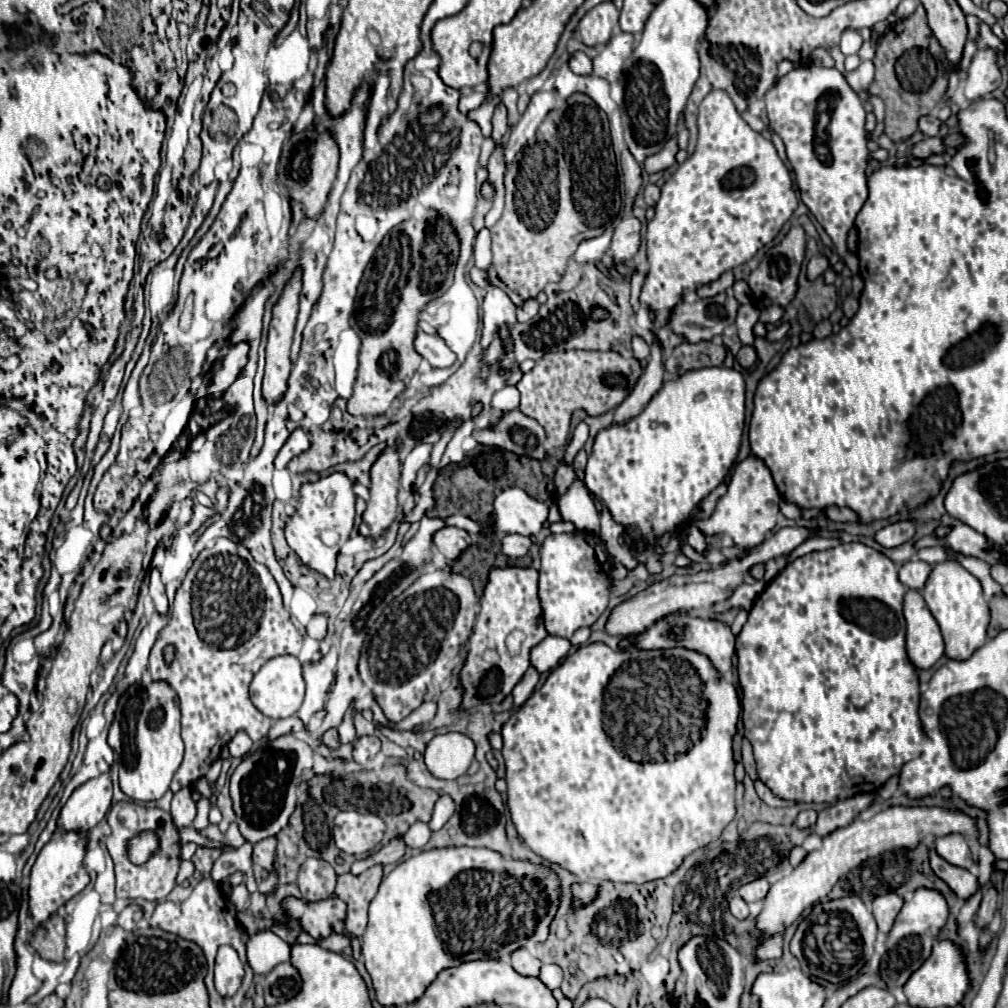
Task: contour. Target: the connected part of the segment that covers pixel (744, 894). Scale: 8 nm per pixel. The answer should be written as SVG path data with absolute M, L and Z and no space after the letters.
M757 878L757 880L741 886L737 892L741 894L741 898L743 898L745 902L757 902L757 900L761 900L761 898L767 896L767 892L769 892L769 882L767 882L765 878Z

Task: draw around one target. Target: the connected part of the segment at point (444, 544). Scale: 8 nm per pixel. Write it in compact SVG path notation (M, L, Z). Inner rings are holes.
M445 526L445 530L437 530L437 534L433 534L433 544L447 560L455 560L467 546L471 546L471 536L461 528Z

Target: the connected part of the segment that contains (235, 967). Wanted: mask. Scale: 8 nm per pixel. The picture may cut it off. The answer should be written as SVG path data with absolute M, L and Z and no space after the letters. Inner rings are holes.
M231 946L218 949L214 967L215 988L225 997L231 997L241 986L245 971L237 952Z

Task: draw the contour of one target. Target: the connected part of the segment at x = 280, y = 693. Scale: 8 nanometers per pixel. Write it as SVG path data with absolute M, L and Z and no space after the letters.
M275 656L271 658L253 678L251 682L251 700L255 704L255 708L273 718L273 720L279 720L279 718L289 718L293 716L301 702L303 702L303 694L305 694L305 682L303 682L303 674L301 674L301 662L295 658L295 656Z

